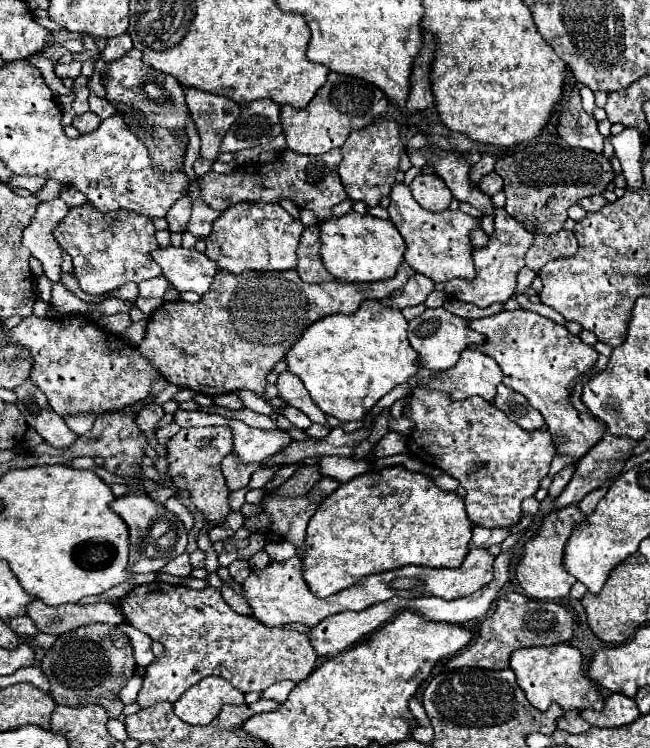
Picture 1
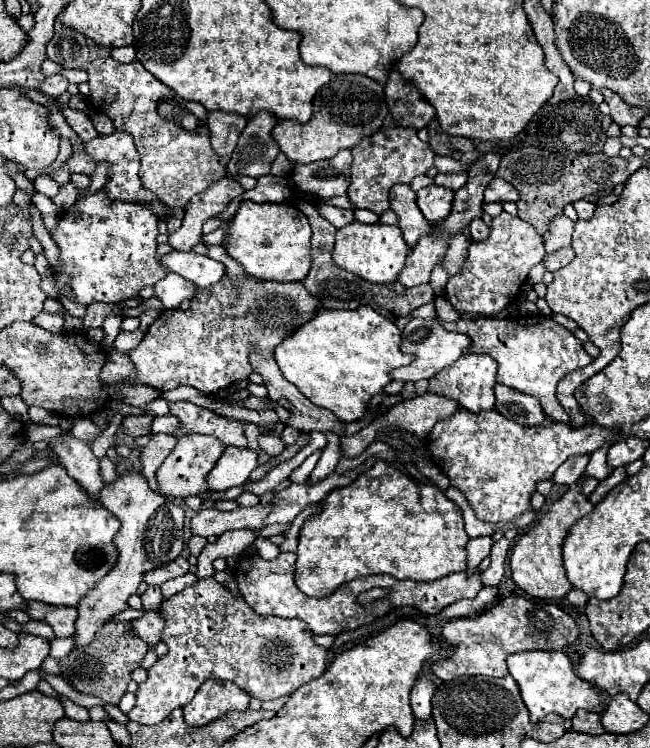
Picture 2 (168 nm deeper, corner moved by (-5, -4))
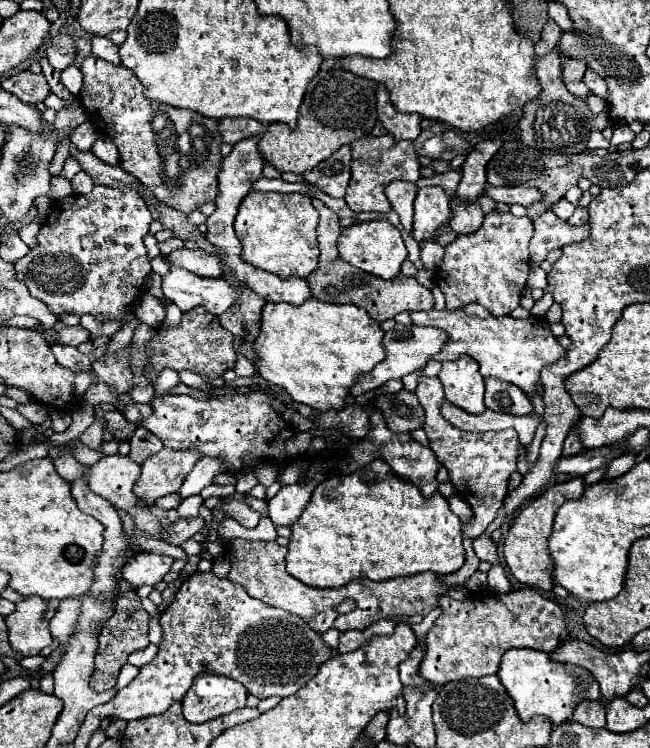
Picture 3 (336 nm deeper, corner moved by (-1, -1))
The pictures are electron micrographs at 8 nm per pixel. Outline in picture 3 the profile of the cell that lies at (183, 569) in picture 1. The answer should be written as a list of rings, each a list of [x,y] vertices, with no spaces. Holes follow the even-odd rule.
[[[136,553],[132,555],[124,567],[122,567],[122,577],[128,581],[134,589],[142,585],[156,585],[162,581],[162,577],[170,571],[170,565],[174,563],[172,557],[164,555],[154,555],[154,553]]]

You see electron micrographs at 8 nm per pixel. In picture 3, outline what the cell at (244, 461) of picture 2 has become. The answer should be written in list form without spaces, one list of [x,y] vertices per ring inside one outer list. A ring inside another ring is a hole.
[[[200,459],[194,469],[188,473],[188,477],[184,479],[182,487],[178,489],[178,495],[180,499],[186,499],[190,495],[198,495],[204,487],[212,485],[212,479],[218,475],[218,473],[224,473],[226,467],[222,465],[222,461],[214,461],[214,459]]]

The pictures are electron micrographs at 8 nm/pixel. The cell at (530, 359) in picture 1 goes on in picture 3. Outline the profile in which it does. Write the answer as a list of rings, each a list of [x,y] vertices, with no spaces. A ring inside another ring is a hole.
[[[468,303],[468,305],[464,305],[464,307],[456,309],[456,311],[448,311],[448,309],[442,309],[442,311],[436,311],[436,309],[430,309],[430,311],[410,311],[410,319],[412,319],[414,325],[420,325],[420,327],[438,327],[438,329],[442,329],[448,335],[448,343],[440,351],[440,357],[442,357],[442,353],[456,353],[456,355],[466,353],[474,361],[478,361],[482,377],[498,377],[498,379],[502,379],[506,383],[514,383],[528,397],[532,397],[536,393],[536,381],[540,379],[542,367],[558,361],[558,357],[562,357],[562,353],[566,353],[564,347],[560,347],[558,341],[556,341],[556,337],[552,335],[550,325],[548,325],[546,319],[542,319],[542,317],[530,317],[530,319],[522,321],[522,319],[514,319],[510,315],[494,317],[492,313],[488,313],[478,303]]]

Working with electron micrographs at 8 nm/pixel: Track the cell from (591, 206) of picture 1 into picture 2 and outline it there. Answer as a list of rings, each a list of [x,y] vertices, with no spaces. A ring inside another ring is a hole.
[[[580,200],[580,202],[576,202],[576,204],[574,204],[574,208],[576,208],[576,212],[578,212],[580,220],[590,220],[590,218],[594,216],[596,204],[592,204],[592,202],[588,202],[588,200]]]

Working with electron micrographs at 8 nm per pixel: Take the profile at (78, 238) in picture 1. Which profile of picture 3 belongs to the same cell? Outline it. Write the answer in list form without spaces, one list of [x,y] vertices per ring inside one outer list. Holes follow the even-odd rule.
[[[96,185],[92,193],[78,195],[72,193],[64,199],[58,199],[50,209],[46,221],[36,235],[36,247],[28,255],[14,263],[18,279],[28,287],[30,295],[48,305],[48,309],[60,315],[94,315],[104,317],[106,321],[120,321],[126,313],[132,311],[132,305],[146,289],[146,277],[152,273],[150,259],[142,239],[148,235],[152,217],[146,209],[142,195],[134,189],[114,189]]]

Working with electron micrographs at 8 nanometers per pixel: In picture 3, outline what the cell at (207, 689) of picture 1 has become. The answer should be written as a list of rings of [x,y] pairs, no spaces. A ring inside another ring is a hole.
[[[200,673],[182,699],[184,717],[190,723],[206,723],[246,705],[246,689],[228,677]]]

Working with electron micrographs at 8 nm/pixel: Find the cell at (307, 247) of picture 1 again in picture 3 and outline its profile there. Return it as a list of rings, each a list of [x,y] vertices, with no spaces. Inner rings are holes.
[[[312,199],[314,209],[320,215],[320,223],[318,223],[318,245],[320,245],[320,261],[318,261],[318,269],[306,279],[310,289],[312,289],[312,297],[324,303],[354,303],[362,309],[366,309],[370,313],[370,317],[376,323],[394,319],[398,313],[402,311],[424,311],[424,309],[432,309],[434,307],[434,297],[430,293],[430,289],[422,287],[414,277],[394,277],[390,281],[384,281],[380,277],[374,277],[366,271],[354,269],[348,263],[342,263],[338,257],[338,235],[340,235],[340,221],[338,215],[328,209],[320,199]]]

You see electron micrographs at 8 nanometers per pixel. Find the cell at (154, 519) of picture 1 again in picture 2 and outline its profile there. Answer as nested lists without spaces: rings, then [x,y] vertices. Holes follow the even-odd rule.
[[[136,472],[118,476],[116,482],[102,488],[100,502],[122,522],[122,528],[116,536],[120,558],[118,564],[108,572],[108,576],[98,582],[98,588],[90,590],[82,598],[82,604],[78,606],[76,646],[90,644],[98,628],[102,628],[108,618],[112,618],[120,610],[126,610],[126,600],[128,596],[136,594],[136,586],[142,582],[142,576],[176,560],[184,548],[184,510],[164,496],[152,492],[144,476]]]

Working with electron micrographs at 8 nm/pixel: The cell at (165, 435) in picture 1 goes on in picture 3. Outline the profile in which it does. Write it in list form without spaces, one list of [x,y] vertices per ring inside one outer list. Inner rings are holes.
[[[138,425],[138,429],[130,437],[130,447],[130,459],[136,463],[144,463],[144,459],[162,449],[162,441],[158,441],[158,437],[150,435],[146,429],[142,429],[142,425]]]

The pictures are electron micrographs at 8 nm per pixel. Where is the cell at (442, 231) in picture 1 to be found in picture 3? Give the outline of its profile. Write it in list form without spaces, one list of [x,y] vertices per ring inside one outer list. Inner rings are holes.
[[[392,181],[386,187],[386,197],[392,209],[400,215],[400,221],[406,231],[412,229],[412,215],[414,215],[414,197],[416,197],[416,183],[410,181]]]

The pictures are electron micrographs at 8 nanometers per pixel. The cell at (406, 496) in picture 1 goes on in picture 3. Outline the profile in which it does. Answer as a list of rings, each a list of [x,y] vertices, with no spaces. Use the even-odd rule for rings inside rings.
[[[374,459],[350,475],[330,477],[318,483],[304,513],[292,525],[286,571],[310,587],[342,587],[360,577],[386,581],[424,571],[448,575],[464,565],[460,527],[460,519],[450,511],[448,501],[440,493],[426,499],[416,485],[400,479],[386,463]]]

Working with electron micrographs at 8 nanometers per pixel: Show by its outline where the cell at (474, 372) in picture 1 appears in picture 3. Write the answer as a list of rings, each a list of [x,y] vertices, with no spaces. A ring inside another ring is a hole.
[[[460,355],[456,361],[442,363],[440,381],[444,385],[446,401],[464,409],[466,413],[482,413],[484,405],[484,379],[478,363],[472,357]]]

